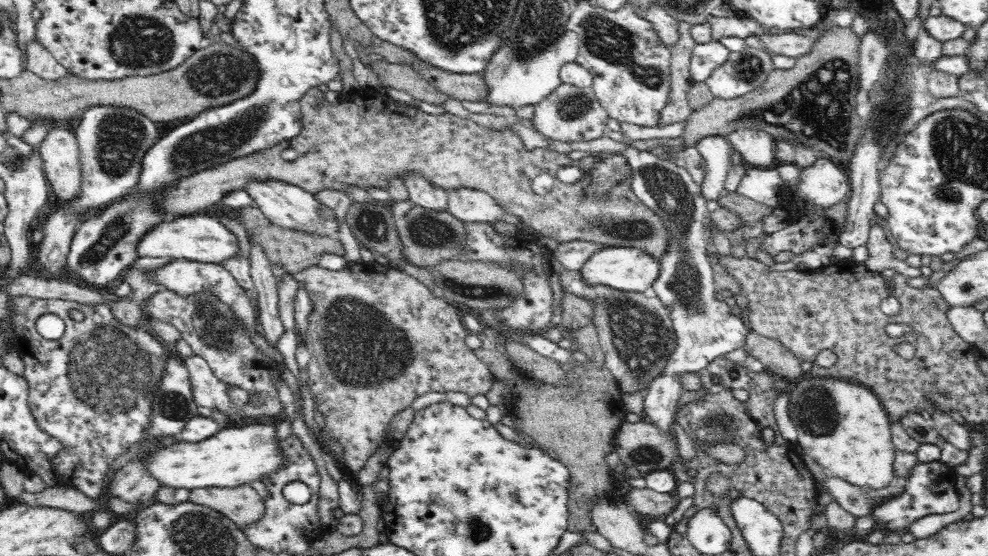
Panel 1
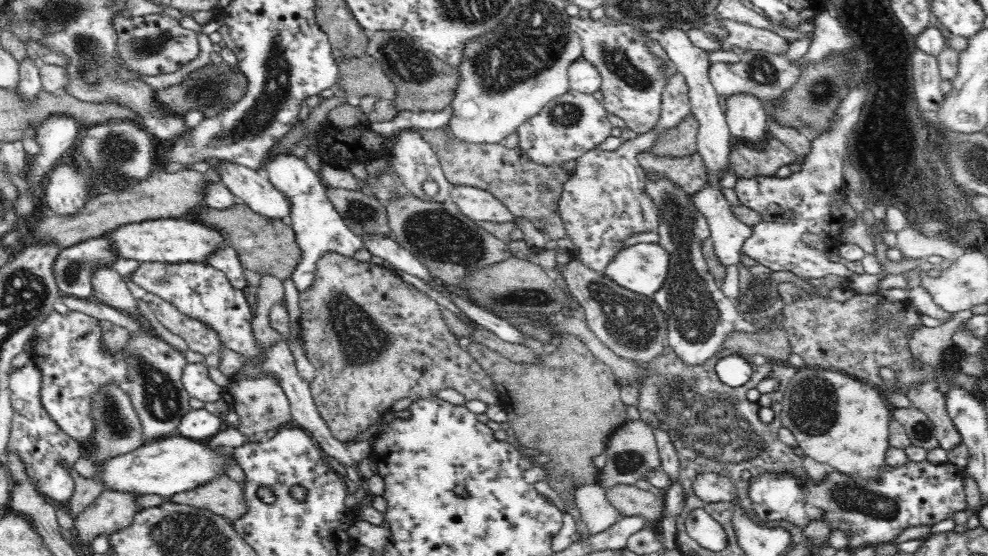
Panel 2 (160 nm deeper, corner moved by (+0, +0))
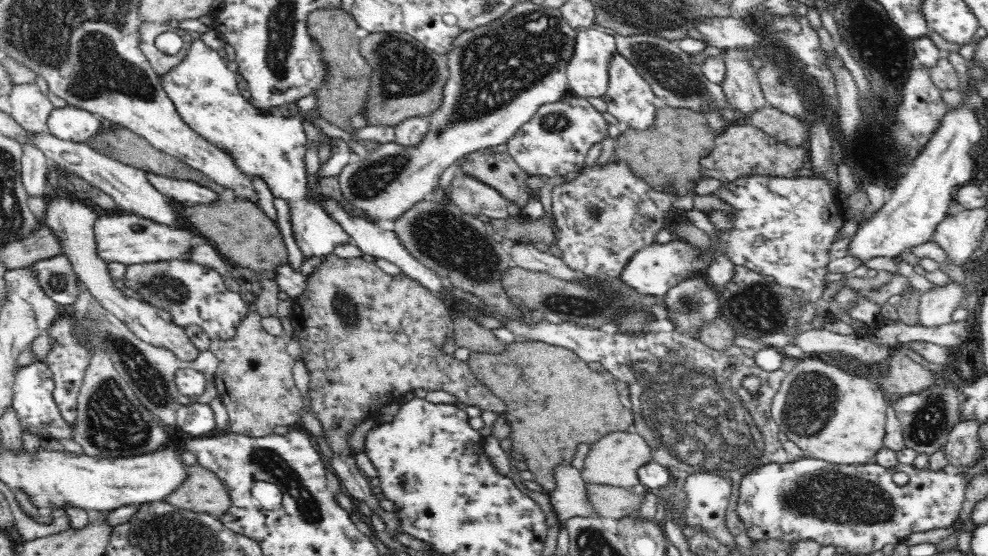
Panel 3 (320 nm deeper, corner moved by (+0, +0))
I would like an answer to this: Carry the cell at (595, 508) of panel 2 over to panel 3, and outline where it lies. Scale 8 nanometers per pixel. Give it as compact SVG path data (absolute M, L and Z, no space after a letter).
M560 466L556 470L558 486L549 492L552 505L558 514L563 528L566 520L574 516L582 518L598 517L597 509L589 498L588 483L582 477L581 471L575 467Z

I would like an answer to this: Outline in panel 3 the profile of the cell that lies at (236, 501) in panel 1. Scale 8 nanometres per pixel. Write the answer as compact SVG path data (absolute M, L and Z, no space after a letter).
M200 463L189 466L190 480L172 492L166 502L192 512L207 513L220 517L232 507L228 487L214 471L202 467Z

